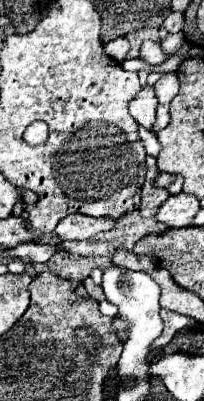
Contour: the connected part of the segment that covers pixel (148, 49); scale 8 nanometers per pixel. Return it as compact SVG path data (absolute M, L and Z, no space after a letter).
M147 40L147 42L143 44L141 56L145 56L145 60L147 60L147 62L151 62L152 65L156 65L157 62L163 62L163 60L167 58L167 54L163 54L161 46L159 46L159 44L155 44L155 42L151 42L151 40Z

